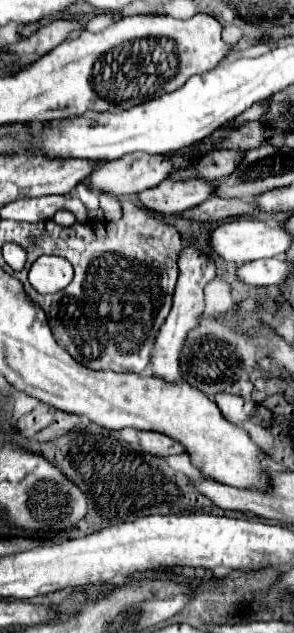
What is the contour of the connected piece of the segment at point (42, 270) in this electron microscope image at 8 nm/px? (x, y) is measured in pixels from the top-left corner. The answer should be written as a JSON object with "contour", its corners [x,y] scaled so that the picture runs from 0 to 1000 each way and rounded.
{"contour":[[[136,404],[109,417],[95,439],[136,464],[184,464],[238,449],[245,433],[245,420],[204,404]]]}

